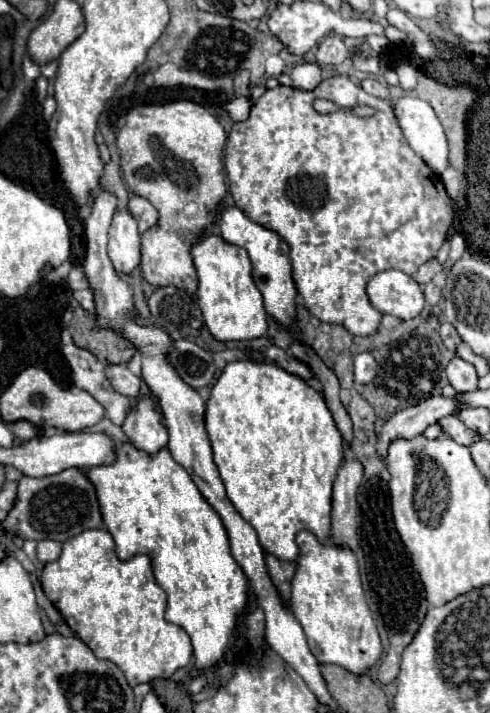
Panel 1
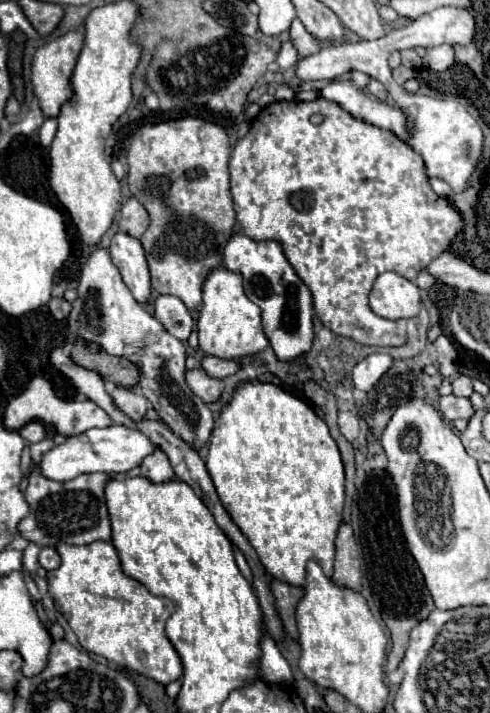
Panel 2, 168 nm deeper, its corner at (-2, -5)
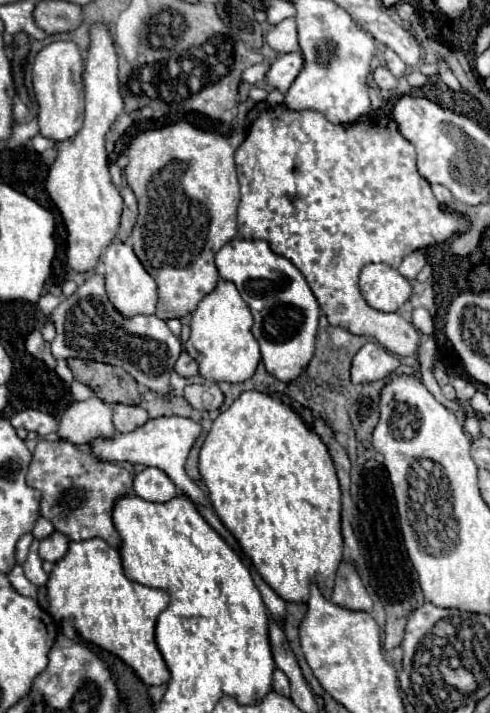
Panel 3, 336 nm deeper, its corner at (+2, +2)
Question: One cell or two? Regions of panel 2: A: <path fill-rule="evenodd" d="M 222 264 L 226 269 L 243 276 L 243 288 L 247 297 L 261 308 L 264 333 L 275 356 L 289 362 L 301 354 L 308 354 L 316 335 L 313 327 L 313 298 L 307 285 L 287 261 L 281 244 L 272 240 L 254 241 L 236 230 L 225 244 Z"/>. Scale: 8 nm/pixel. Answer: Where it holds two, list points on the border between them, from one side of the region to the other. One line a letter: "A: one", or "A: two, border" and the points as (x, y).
A: one

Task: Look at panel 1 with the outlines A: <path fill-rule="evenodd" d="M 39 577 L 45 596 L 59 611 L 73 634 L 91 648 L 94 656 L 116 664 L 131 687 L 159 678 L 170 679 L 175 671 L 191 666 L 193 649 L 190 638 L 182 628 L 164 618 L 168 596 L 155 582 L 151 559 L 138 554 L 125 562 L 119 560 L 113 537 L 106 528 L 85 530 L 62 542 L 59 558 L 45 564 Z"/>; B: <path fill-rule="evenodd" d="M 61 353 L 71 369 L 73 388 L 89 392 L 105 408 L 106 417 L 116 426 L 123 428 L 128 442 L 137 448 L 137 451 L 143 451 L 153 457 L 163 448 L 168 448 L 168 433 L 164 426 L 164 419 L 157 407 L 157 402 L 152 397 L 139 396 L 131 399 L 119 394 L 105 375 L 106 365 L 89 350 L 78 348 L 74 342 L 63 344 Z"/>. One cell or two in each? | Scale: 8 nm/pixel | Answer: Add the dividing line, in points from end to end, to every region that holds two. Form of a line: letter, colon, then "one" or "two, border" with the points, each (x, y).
A: one
B: two, border (133, 399), (131, 409), (125, 416), (121, 426)

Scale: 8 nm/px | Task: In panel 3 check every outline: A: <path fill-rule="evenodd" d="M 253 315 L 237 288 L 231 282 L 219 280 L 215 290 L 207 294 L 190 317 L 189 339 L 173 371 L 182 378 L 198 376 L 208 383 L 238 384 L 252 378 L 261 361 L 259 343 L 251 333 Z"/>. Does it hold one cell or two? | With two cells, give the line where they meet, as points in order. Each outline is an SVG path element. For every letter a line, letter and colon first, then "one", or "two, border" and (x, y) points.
A: two, border (183, 351), (196, 363), (198, 375)

